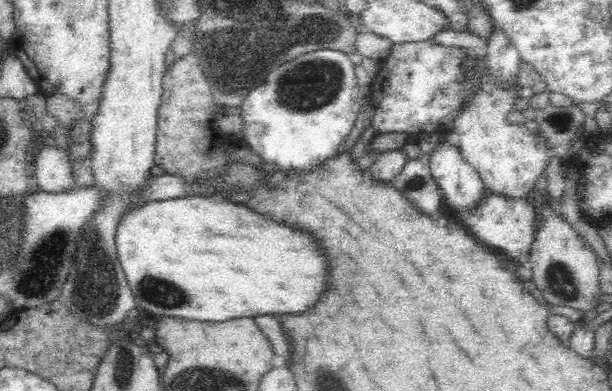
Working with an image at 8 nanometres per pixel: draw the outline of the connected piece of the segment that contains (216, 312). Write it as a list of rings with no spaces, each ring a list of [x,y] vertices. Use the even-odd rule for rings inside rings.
[[[189,196],[163,201],[149,201],[139,206],[126,217],[126,221],[118,227],[118,252],[122,260],[123,270],[127,272],[127,282],[131,284],[131,292],[135,295],[137,307],[150,312],[155,317],[179,317],[209,322],[226,322],[241,318],[255,318],[257,315],[303,315],[305,311],[317,307],[317,303],[331,289],[331,259],[325,247],[317,241],[317,237],[307,229],[297,229],[283,221],[275,221],[271,215],[259,215],[257,210],[248,204],[233,202],[229,198],[211,196]]]

